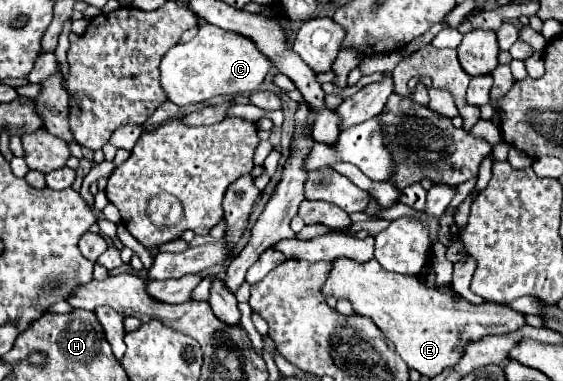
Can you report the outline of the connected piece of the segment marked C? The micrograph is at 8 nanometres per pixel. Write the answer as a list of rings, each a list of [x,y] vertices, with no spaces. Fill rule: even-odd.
[[[203,23],[191,41],[175,45],[161,59],[161,87],[165,89],[169,101],[179,107],[205,103],[217,95],[239,95],[255,91],[263,83],[271,65],[271,59],[265,57],[245,35]]]

